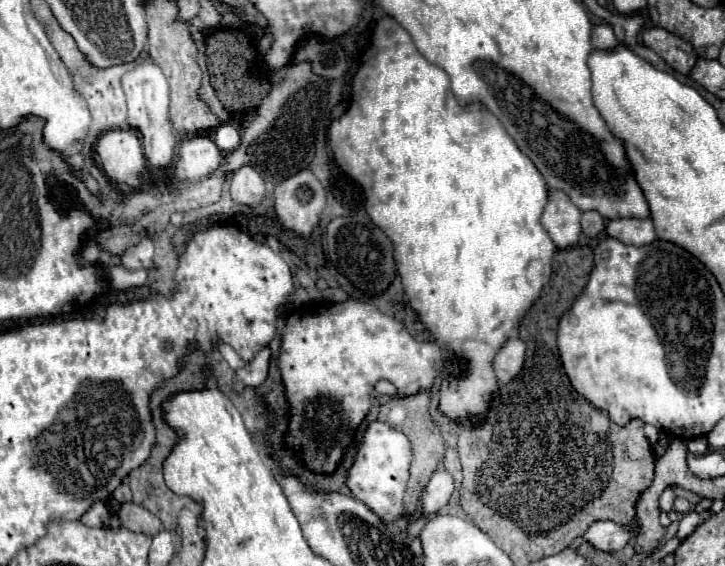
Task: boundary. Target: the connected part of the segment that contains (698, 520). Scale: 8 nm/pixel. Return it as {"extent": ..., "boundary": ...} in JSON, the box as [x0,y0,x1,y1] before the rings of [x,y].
{"extent":[677,511,709,541],"boundary":[[[689,511],[683,519],[681,519],[681,523],[679,523],[679,529],[677,529],[677,537],[683,541],[685,537],[689,537],[695,529],[697,529],[697,525],[701,525],[705,519],[709,517],[709,513],[707,511],[703,511],[703,513],[695,513],[695,511]]]}

